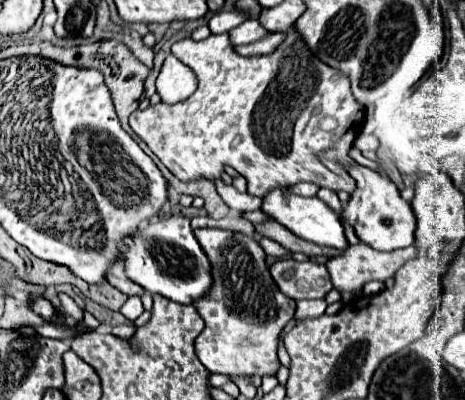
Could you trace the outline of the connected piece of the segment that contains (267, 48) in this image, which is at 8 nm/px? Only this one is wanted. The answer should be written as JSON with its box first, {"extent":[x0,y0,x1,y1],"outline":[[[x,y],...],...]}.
{"extent":[235,33,285,56],"outline":[[[269,33],[263,40],[255,42],[255,44],[249,44],[249,46],[241,46],[241,48],[235,48],[241,56],[263,56],[263,54],[271,54],[277,50],[283,40],[285,39],[285,33]]]}

